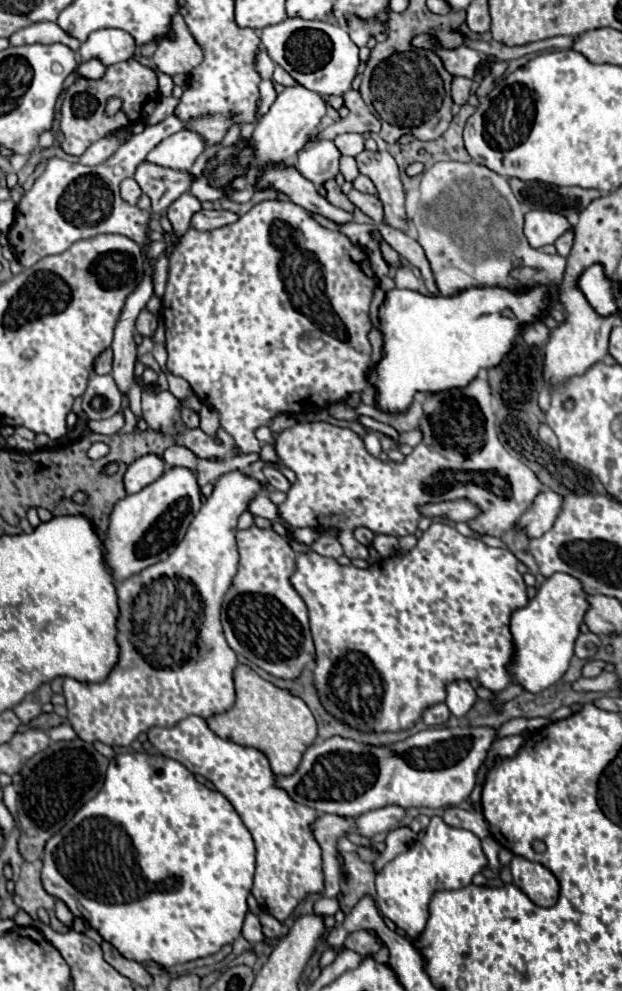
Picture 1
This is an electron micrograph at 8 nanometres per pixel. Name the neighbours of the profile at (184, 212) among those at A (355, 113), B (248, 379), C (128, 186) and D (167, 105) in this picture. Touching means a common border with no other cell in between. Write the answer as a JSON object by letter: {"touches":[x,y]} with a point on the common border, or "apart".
{"A":"apart","B":{"touches":[183,235]},"C":"apart","D":"apart"}

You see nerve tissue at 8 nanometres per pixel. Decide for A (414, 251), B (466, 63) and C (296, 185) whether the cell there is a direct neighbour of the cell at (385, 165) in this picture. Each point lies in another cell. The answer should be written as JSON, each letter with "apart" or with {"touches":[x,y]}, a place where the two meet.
{"A":{"touches":[399,230]},"B":"apart","C":"apart"}

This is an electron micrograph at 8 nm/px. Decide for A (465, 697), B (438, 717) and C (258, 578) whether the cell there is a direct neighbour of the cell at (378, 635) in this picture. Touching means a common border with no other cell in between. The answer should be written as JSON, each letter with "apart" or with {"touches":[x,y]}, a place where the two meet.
{"A":{"touches":[449,683]},"B":{"touches":[428,706]},"C":{"touches":[306,607]}}

